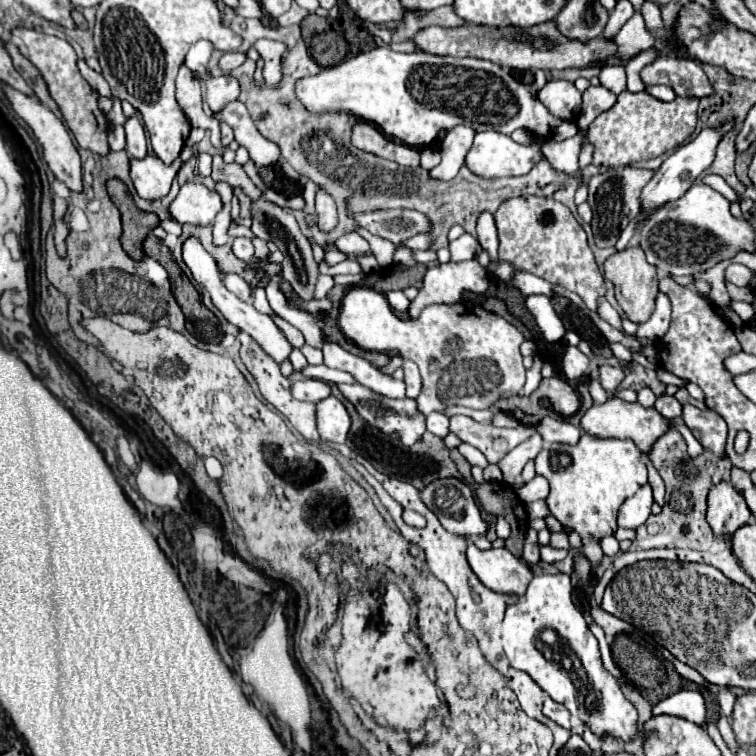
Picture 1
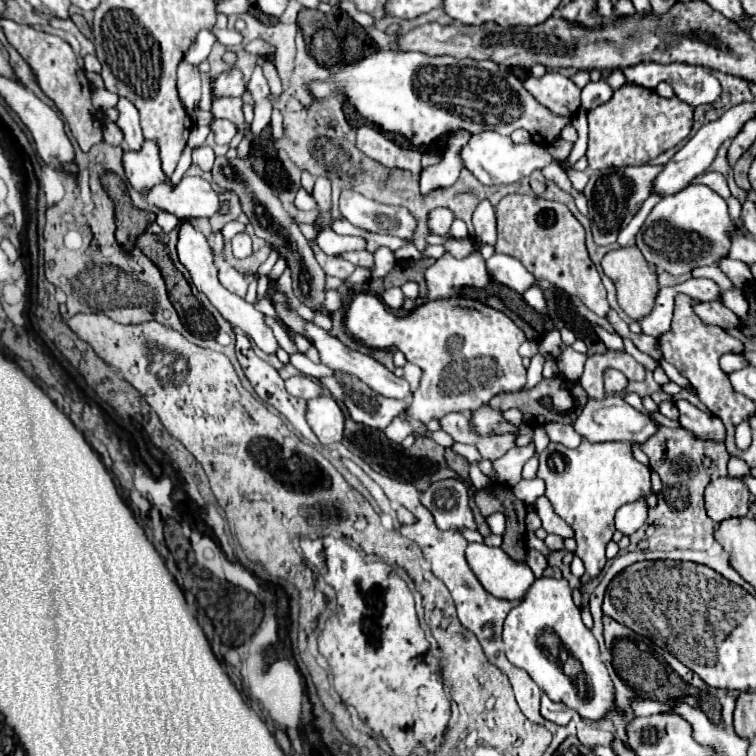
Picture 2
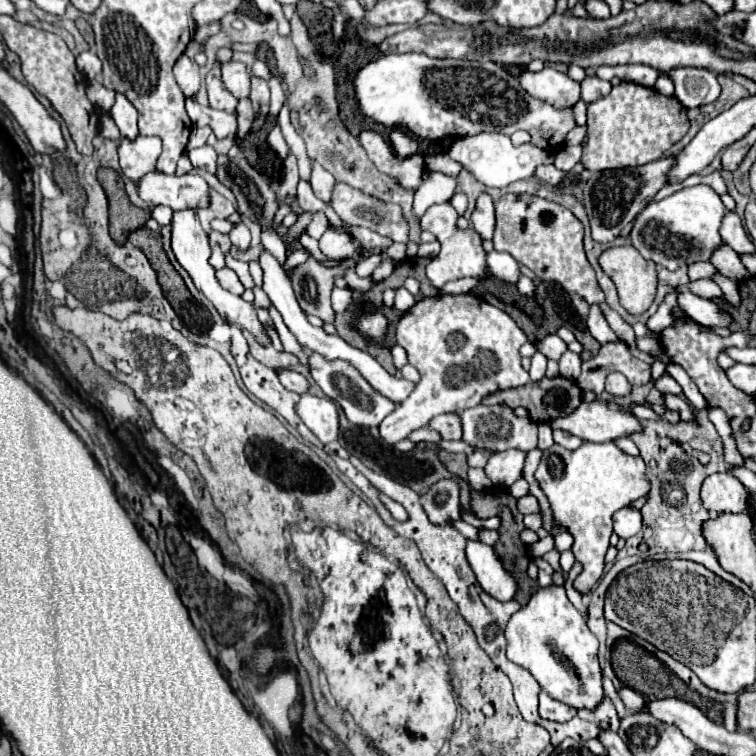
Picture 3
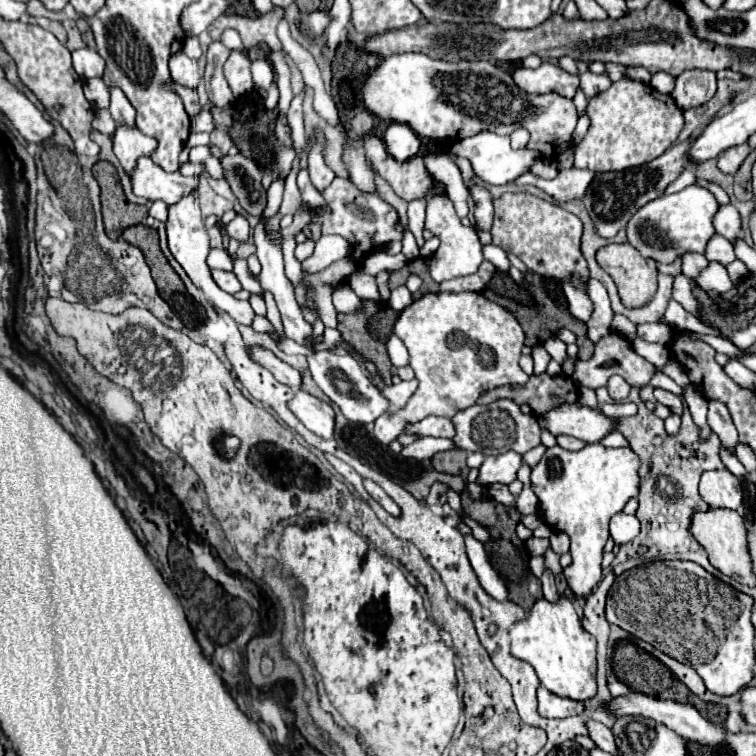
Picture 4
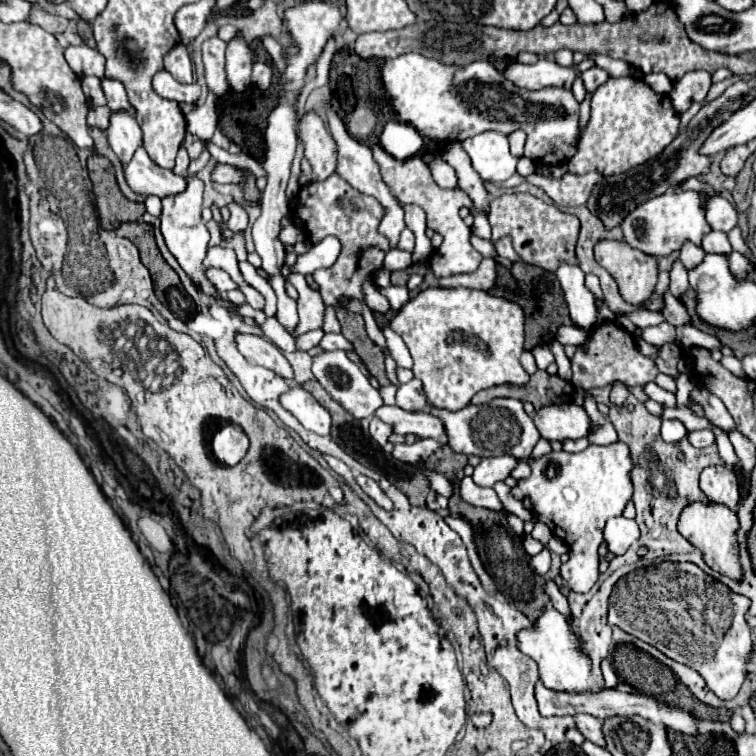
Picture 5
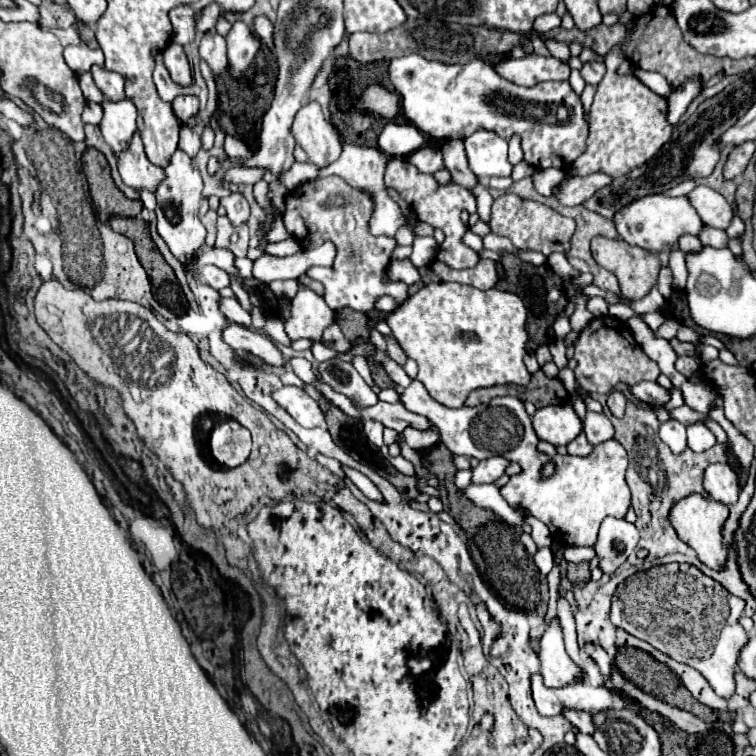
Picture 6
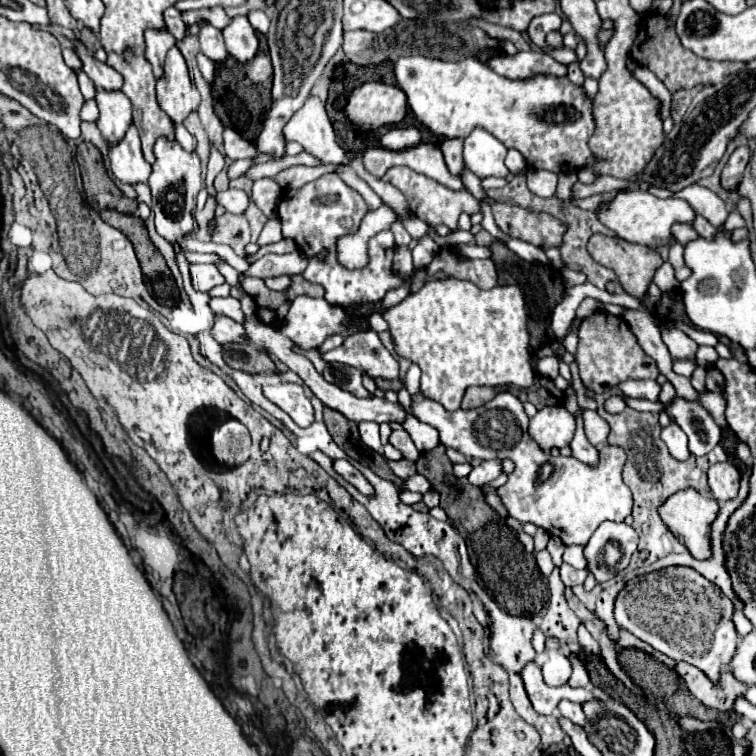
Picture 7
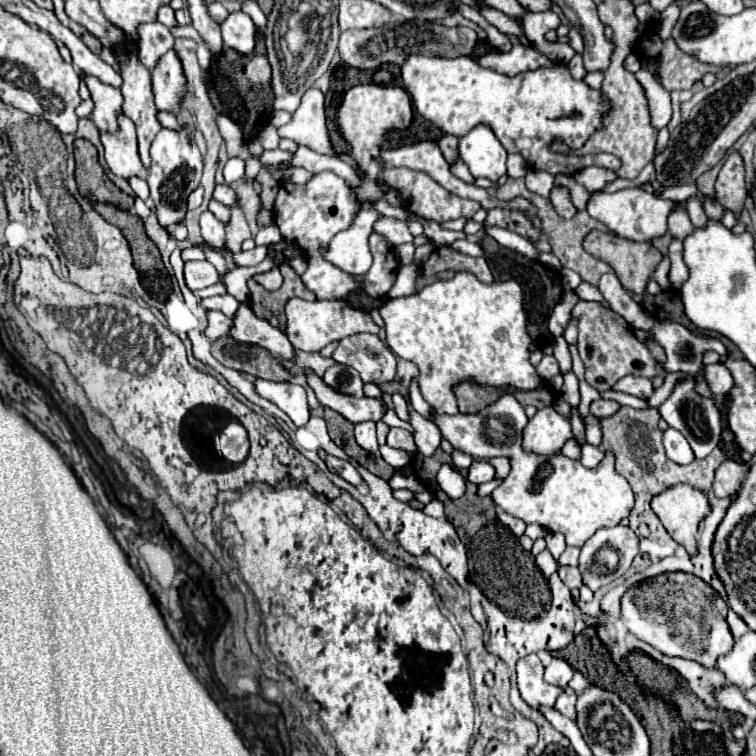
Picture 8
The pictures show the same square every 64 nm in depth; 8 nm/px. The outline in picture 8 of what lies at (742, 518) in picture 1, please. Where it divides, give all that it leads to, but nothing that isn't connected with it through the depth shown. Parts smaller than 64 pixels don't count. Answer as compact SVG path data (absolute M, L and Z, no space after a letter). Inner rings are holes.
M734 460L722 462L716 468L714 482L712 482L712 490L714 490L716 498L734 496L740 490L746 474L748 474L748 464L740 464L740 462L734 462Z

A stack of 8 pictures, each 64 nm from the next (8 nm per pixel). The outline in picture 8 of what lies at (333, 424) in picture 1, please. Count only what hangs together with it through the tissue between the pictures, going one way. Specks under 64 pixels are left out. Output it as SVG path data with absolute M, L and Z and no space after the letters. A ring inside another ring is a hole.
M260 378L256 380L256 390L262 398L274 402L280 410L284 410L296 426L306 426L306 422L310 420L310 408L302 386L290 382L270 382Z

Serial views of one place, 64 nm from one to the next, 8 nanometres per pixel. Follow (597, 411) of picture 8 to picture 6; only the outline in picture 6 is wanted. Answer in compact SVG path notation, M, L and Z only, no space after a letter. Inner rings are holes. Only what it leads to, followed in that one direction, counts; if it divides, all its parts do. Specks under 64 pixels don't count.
M618 390L608 394L608 408L612 410L614 416L624 416L624 406L626 406L626 396Z

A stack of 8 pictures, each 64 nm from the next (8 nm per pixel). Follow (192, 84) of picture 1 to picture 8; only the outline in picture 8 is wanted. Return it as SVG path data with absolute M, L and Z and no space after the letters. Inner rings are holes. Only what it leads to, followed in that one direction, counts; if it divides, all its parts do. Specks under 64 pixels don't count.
M174 50L166 52L152 70L152 88L158 110L178 114L186 98L186 76L182 62Z

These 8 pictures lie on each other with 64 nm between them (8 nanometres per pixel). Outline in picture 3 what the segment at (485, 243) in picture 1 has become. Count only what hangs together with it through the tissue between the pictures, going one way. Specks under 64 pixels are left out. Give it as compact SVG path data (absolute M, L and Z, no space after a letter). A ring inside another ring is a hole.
M480 194L476 210L472 212L472 228L480 234L482 240L492 240L494 232L494 204L488 194Z

